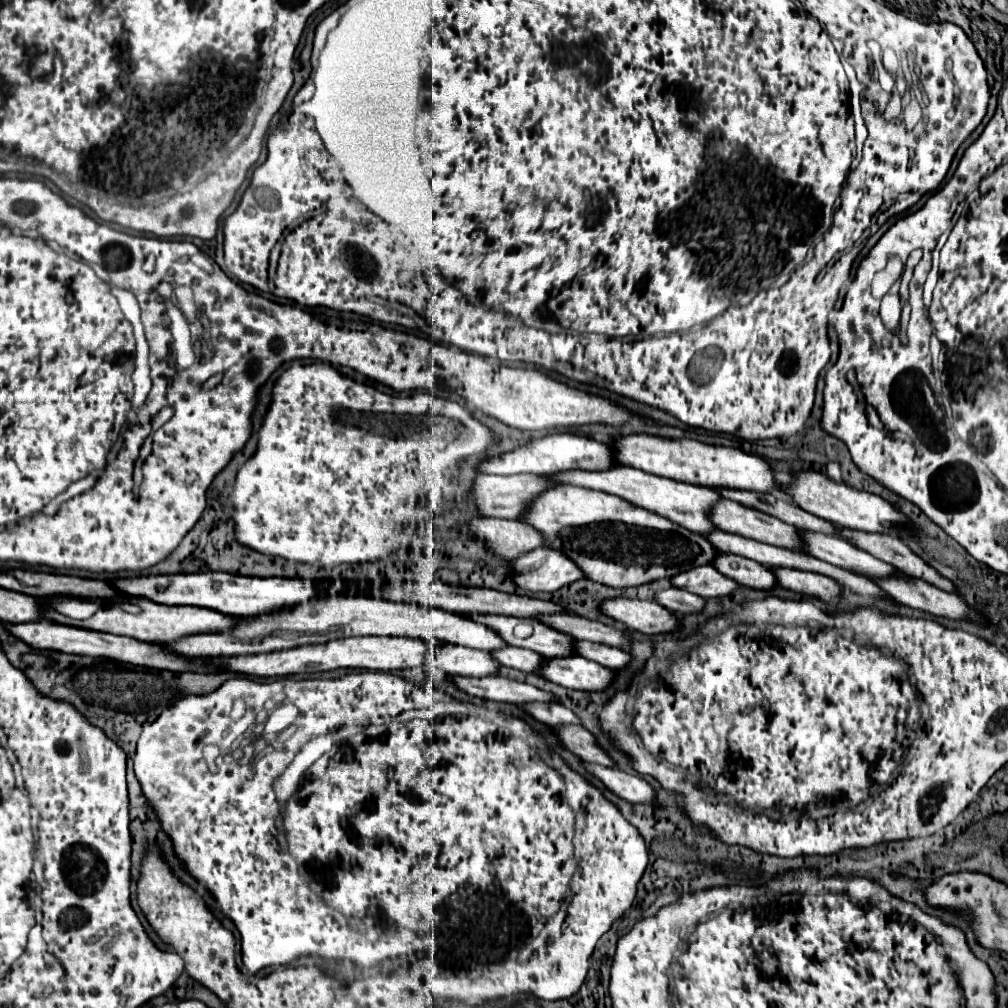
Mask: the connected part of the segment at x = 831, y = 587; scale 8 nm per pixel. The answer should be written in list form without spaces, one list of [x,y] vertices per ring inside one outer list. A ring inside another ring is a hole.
[[[772,568],[776,582],[782,588],[788,588],[798,594],[808,594],[808,596],[820,596],[824,602],[838,604],[838,594],[840,588],[832,578],[816,572],[804,572],[804,570],[794,570],[794,568]]]

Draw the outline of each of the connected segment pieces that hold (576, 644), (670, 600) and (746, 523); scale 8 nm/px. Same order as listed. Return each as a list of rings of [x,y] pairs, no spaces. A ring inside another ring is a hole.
[[[574,640],[572,642],[572,652],[576,656],[584,656],[588,660],[594,660],[598,664],[602,664],[604,668],[610,670],[618,670],[624,668],[630,662],[630,654],[614,648],[614,646],[606,646],[606,644],[596,644],[596,642],[582,642],[582,640]]]
[[[668,588],[662,592],[656,592],[656,602],[664,608],[668,608],[670,612],[678,612],[678,614],[688,614],[688,612],[698,612],[704,608],[704,598],[684,592],[680,588]]]
[[[720,500],[708,512],[708,520],[718,530],[738,534],[744,538],[760,540],[772,546],[784,546],[788,550],[800,550],[798,528],[784,524],[764,512],[756,512],[754,508],[744,508],[732,500]]]

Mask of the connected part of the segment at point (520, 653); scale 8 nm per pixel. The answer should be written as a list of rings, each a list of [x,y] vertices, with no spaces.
[[[500,648],[500,650],[492,650],[492,658],[508,668],[516,668],[522,672],[536,672],[536,668],[542,664],[542,656],[536,656],[536,652],[528,652],[524,648]]]

